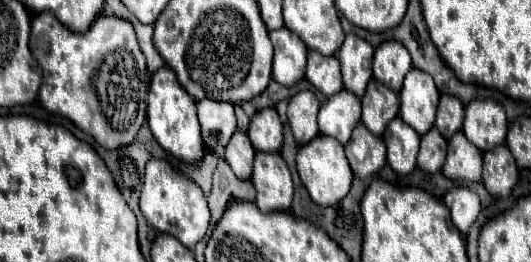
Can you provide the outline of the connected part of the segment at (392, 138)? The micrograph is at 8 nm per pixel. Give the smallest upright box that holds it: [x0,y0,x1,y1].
[382,117,420,175]

